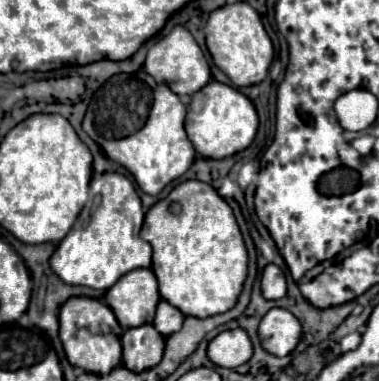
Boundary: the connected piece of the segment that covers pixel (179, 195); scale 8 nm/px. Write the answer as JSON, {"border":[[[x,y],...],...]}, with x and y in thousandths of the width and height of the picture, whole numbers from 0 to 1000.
{"border":[[[499,470],[467,486],[435,522],[409,533],[388,554],[372,622],[404,648],[398,706],[420,738],[425,780],[441,795],[462,801],[483,827],[557,832],[567,822],[594,822],[620,806],[620,790],[631,785],[657,706],[652,648],[641,638],[641,617],[631,606],[609,543],[588,528],[588,517],[578,517],[578,507],[551,480]]]}

